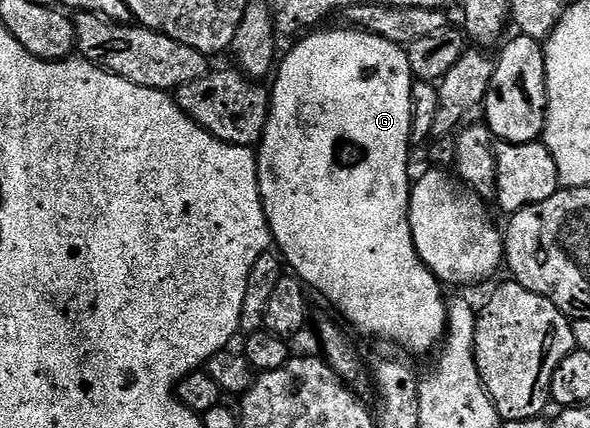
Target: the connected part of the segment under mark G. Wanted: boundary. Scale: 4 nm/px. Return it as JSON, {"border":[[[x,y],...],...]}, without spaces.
{"border":[[[338,28],[332,29],[331,32],[322,31],[314,30],[303,35],[297,41],[299,44],[287,56],[285,53],[281,57],[276,68],[276,75],[273,77],[273,80],[275,79],[274,88],[272,87],[270,92],[270,117],[266,123],[262,141],[256,146],[260,198],[270,223],[273,243],[276,245],[281,259],[288,265],[289,271],[297,276],[303,285],[309,286],[311,289],[314,287],[324,299],[331,300],[338,307],[339,314],[337,313],[337,315],[355,333],[363,332],[366,336],[375,336],[376,339],[382,340],[378,342],[393,342],[397,347],[410,354],[430,351],[433,353],[441,345],[446,335],[448,300],[447,297],[442,297],[442,291],[444,291],[442,281],[437,280],[429,266],[419,258],[412,238],[412,226],[410,225],[410,189],[412,187],[410,127],[412,126],[412,90],[415,79],[406,57],[406,48],[401,44],[388,42],[371,32],[361,30],[341,32]]]}

